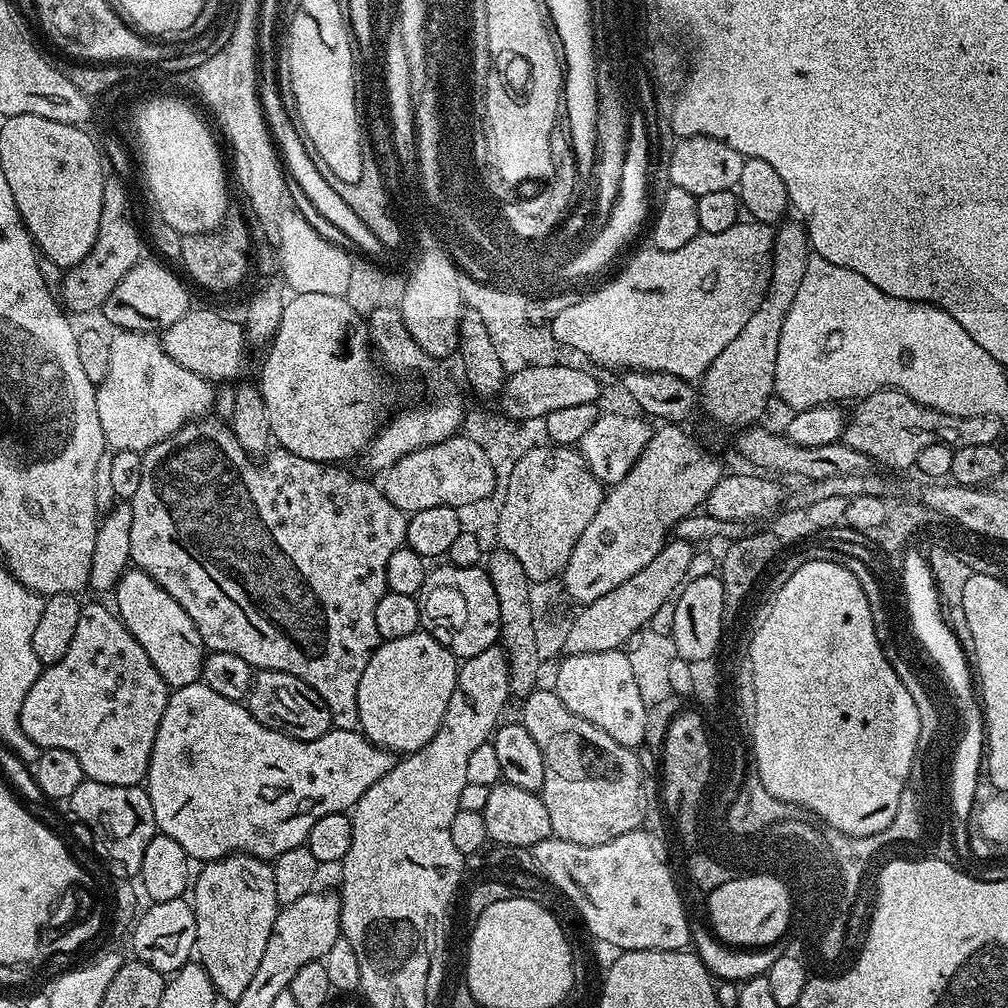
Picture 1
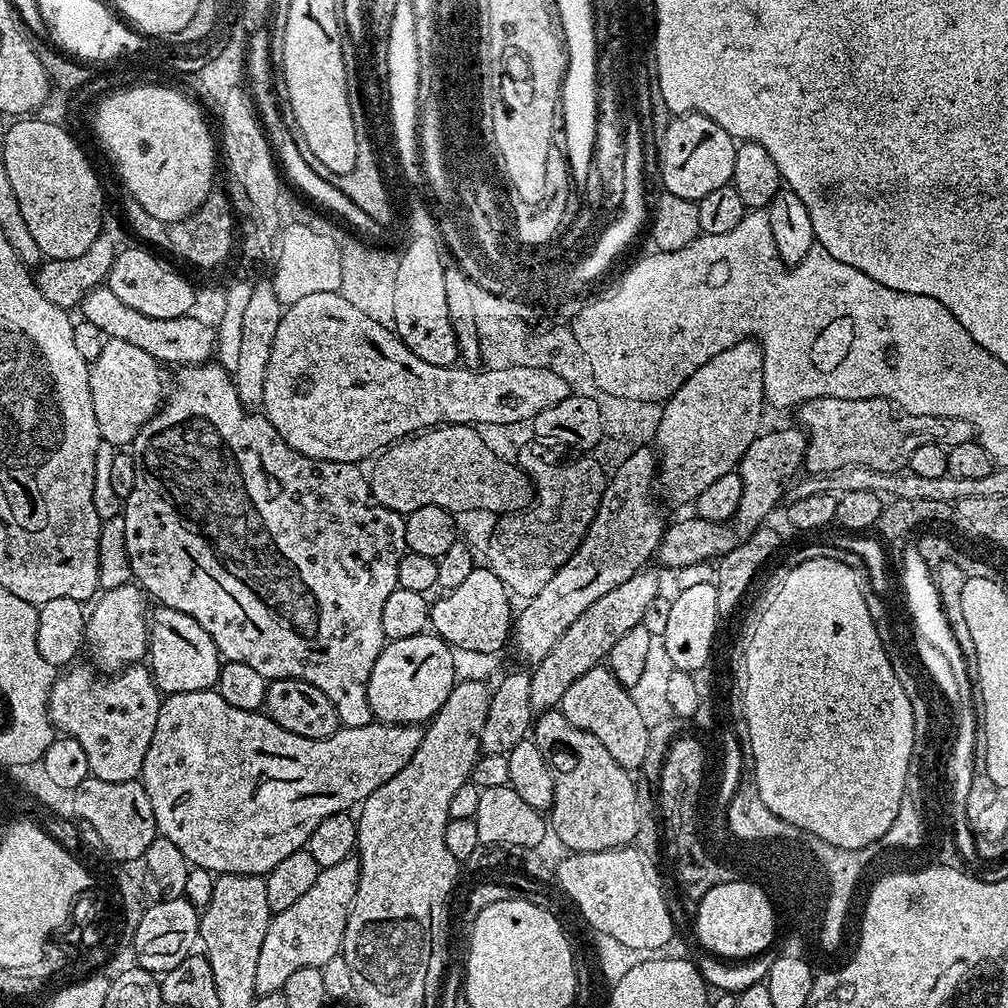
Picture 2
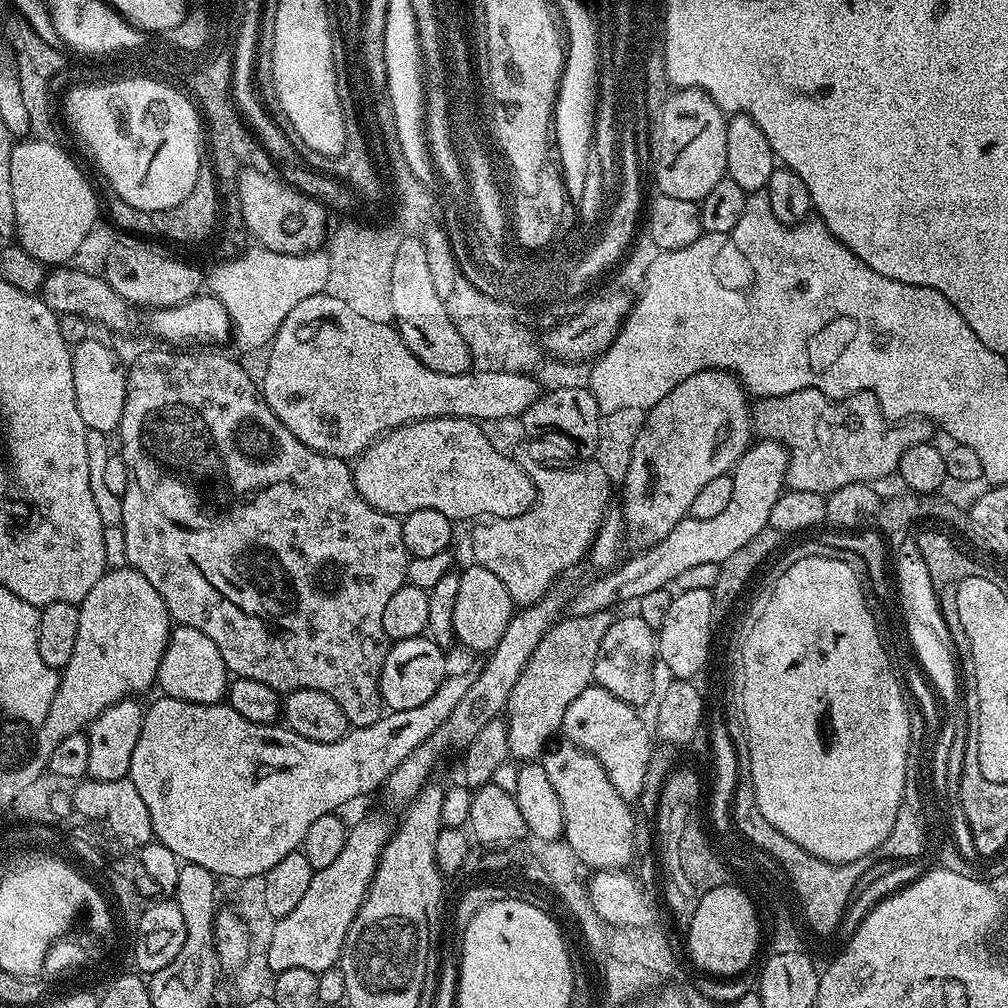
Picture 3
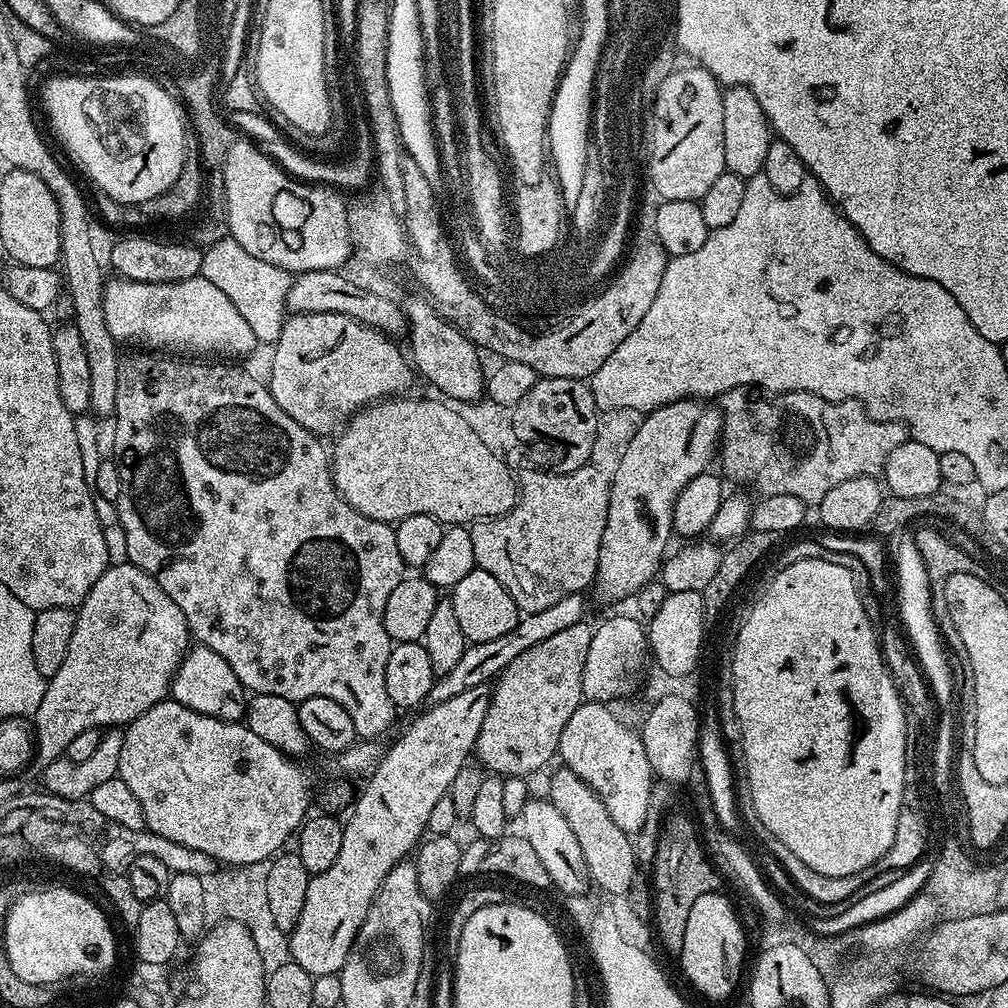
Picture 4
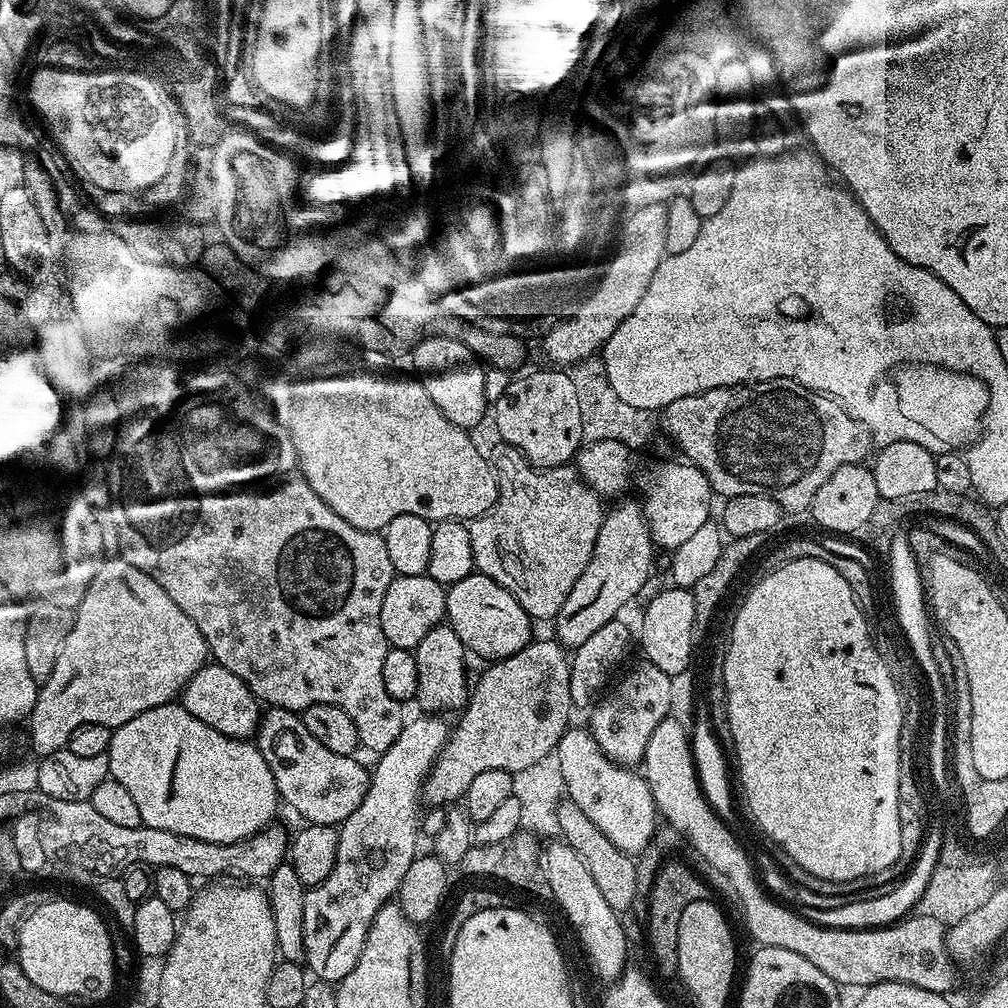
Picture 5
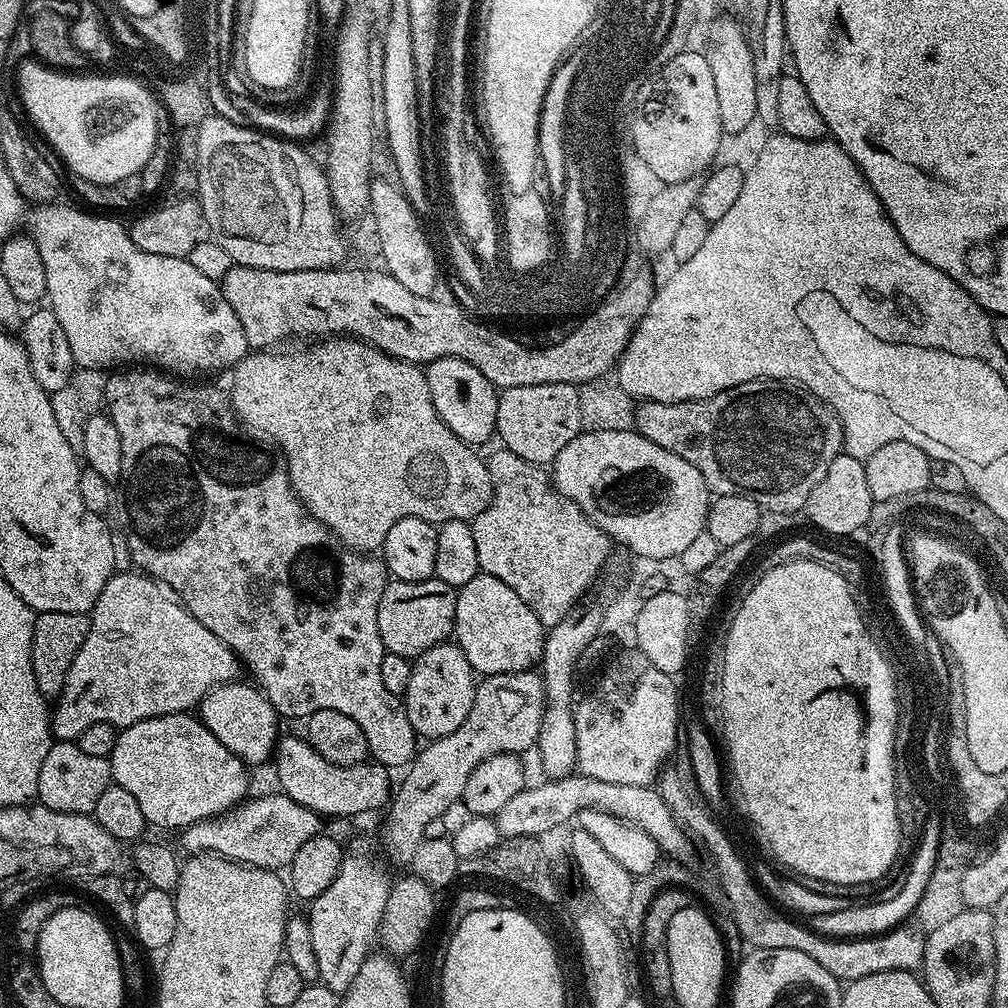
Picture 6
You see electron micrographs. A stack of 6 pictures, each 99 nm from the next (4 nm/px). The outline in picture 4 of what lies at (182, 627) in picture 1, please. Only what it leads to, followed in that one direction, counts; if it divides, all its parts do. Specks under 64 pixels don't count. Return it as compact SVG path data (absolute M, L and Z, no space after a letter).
M202 643L189 647L184 661L178 666L175 678L172 679L170 696L182 706L210 718L240 722L246 716L246 690L242 682L238 682L238 674L230 670L226 658L214 654L214 650Z

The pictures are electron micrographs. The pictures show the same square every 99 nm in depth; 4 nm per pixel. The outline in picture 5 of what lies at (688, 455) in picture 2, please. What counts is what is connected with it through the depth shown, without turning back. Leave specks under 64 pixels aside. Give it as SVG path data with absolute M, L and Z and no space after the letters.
M625 499L623 502L620 502L625 502L625 504L620 504L617 506L617 508L609 507L607 509L604 521L602 522L602 526L598 530L598 542L594 542L594 554L590 558L590 562L586 566L586 570L582 570L582 578L578 578L578 582L574 584L574 590L570 590L570 594L566 598L566 602L563 604L563 606L560 607L560 611L557 612L554 617L554 625L556 624L556 632L554 632L555 639L559 640L560 643L569 650L578 649L584 642L586 642L589 636L597 633L597 631L601 629L602 626L605 626L606 623L617 619L617 617L621 615L620 611L622 611L623 608L626 607L632 599L635 601L637 597L639 597L642 586L647 582L647 580L653 579L654 573L652 573L652 559L658 555L658 552L652 542L652 531L648 525L648 519L644 517L643 507L641 507L637 501L635 504L634 501L627 500L628 499Z

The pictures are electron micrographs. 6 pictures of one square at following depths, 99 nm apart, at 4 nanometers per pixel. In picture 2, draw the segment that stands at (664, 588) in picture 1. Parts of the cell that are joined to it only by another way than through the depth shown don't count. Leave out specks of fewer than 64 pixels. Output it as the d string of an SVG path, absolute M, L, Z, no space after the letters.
M648 571L635 572L630 578L626 578L626 582L622 582L622 586L610 590L610 594L602 594L602 598L594 602L594 606L578 614L570 630L566 630L566 634L562 634L562 638L554 642L554 650L550 650L546 658L535 661L529 678L533 709L555 709L562 694L566 694L566 690L570 690L570 686L574 686L574 682L578 682L578 678L586 674L586 670L599 668L607 661L618 638L627 634L634 626L644 623L646 606L650 606L650 602L654 602L654 598L662 592L659 574Z

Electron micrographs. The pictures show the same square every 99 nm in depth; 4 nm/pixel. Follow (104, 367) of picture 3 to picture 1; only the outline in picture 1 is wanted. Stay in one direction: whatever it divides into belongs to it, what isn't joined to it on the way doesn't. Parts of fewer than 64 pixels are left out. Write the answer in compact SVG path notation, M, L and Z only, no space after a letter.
M116 330L111 333L108 345L110 370L106 370L106 378L97 387L96 405L98 422L102 422L104 442L109 449L118 452L134 450L143 454L150 446L170 438L183 424L191 424L193 420L207 417L211 413L208 411L216 400L216 392L212 389L215 387L198 374L194 374L194 370L178 366L178 362L174 362L174 358L166 354L163 343L155 335Z

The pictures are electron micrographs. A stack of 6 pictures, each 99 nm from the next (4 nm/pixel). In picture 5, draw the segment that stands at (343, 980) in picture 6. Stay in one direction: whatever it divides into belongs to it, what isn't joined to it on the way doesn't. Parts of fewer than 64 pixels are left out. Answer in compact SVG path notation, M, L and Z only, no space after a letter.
M436 714L409 719L398 742L379 753L362 806L339 825L338 858L334 858L330 878L306 891L304 959L307 971L317 980L339 982L354 970L374 914L399 893L406 869L417 858L424 780L450 737L450 724L444 720Z

